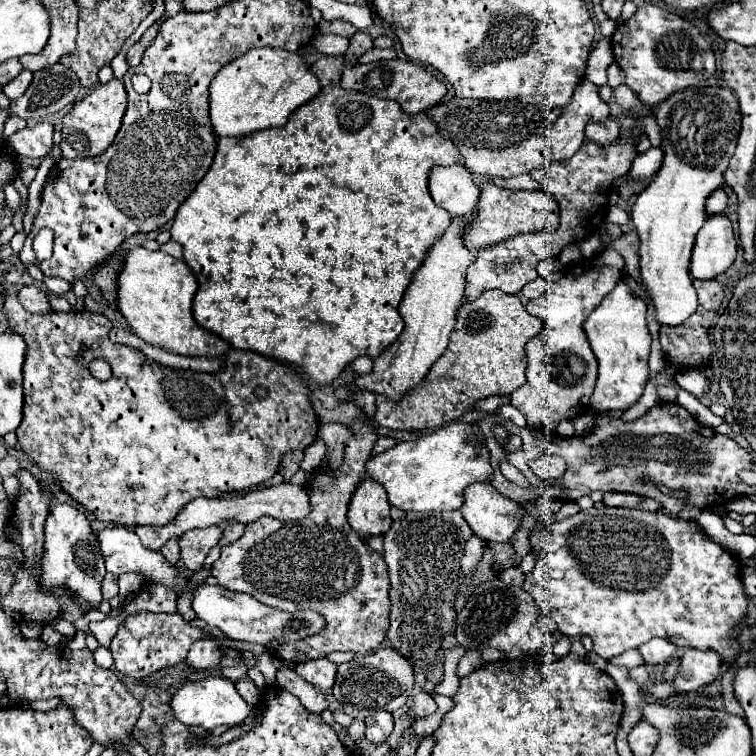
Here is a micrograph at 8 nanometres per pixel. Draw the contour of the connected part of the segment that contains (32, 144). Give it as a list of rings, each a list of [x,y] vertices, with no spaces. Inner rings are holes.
[[[41,122],[41,124],[35,124],[33,128],[27,126],[25,130],[15,132],[13,136],[5,138],[5,142],[17,156],[43,158],[53,146],[53,132],[55,132],[53,124]]]

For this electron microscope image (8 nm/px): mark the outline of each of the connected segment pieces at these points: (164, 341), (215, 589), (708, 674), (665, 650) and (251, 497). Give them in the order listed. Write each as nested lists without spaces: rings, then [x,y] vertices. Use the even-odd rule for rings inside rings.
[[[133,248],[125,254],[117,276],[117,308],[129,328],[149,344],[161,346],[183,356],[217,358],[231,346],[215,334],[199,328],[191,316],[191,302],[197,292],[197,278],[191,268],[165,252]]]
[[[201,584],[193,590],[193,596],[195,596],[193,610],[195,610],[197,618],[205,620],[209,626],[219,628],[221,632],[225,632],[225,636],[239,640],[239,642],[255,642],[261,646],[269,646],[273,642],[275,644],[297,642],[297,640],[303,640],[311,634],[317,634],[327,624],[327,622],[323,622],[323,616],[313,610],[301,610],[301,612],[293,612],[293,614],[283,612],[283,610],[275,610],[271,606],[261,604],[259,600],[255,600],[249,594],[231,592],[221,586]]]
[[[685,650],[681,656],[679,670],[673,678],[675,694],[695,692],[705,684],[711,684],[721,670],[721,660],[713,652],[699,652],[699,650]]]
[[[653,638],[647,644],[639,646],[639,652],[641,652],[645,664],[651,664],[651,666],[667,662],[667,658],[673,656],[675,650],[677,648],[669,640],[663,640],[663,638]]]
[[[283,482],[279,486],[263,488],[257,492],[247,492],[247,494],[237,496],[237,498],[195,498],[169,524],[165,524],[165,526],[137,526],[135,534],[141,538],[143,546],[147,546],[149,550],[159,550],[167,540],[179,538],[181,534],[185,534],[187,530],[193,530],[193,528],[209,528],[209,526],[215,526],[215,524],[221,524],[227,520],[251,524],[263,514],[279,518],[279,520],[301,520],[309,512],[311,512],[311,504],[309,504],[307,490],[303,486]]]

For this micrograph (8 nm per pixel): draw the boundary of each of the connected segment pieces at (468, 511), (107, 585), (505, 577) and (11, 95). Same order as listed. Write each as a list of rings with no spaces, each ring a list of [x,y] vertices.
[[[481,482],[467,486],[461,514],[475,536],[495,542],[509,542],[521,522],[521,506]]]
[[[107,574],[103,578],[103,598],[109,600],[113,596],[119,594],[119,586],[117,586],[117,576],[115,574]]]
[[[511,568],[511,572],[503,572],[499,578],[505,584],[513,584],[513,586],[523,586],[523,582],[525,582],[525,574],[519,568]]]
[[[23,70],[15,80],[11,80],[9,84],[3,86],[3,94],[9,98],[9,100],[17,100],[21,94],[25,94],[27,86],[31,84],[31,78],[33,74],[29,70]]]

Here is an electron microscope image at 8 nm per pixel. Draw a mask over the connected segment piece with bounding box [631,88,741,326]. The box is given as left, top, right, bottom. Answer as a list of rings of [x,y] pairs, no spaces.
[[[689,88],[675,92],[671,98],[659,104],[657,122],[663,134],[665,160],[661,170],[655,174],[651,186],[647,186],[631,208],[631,218],[639,234],[639,268],[641,282],[647,298],[655,308],[655,320],[661,326],[683,324],[697,308],[697,294],[689,276],[689,258],[693,240],[705,222],[705,200],[723,184],[723,172],[735,152],[735,144],[741,132],[741,110],[737,96],[729,88]]]

